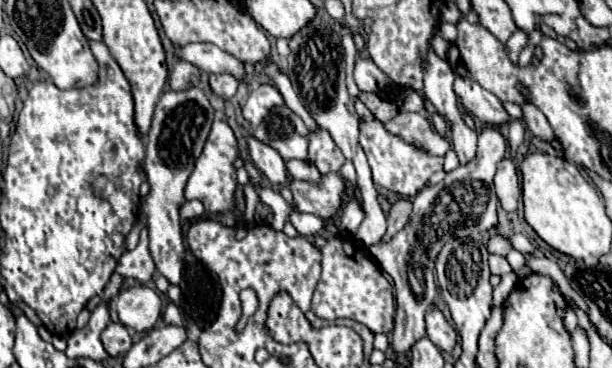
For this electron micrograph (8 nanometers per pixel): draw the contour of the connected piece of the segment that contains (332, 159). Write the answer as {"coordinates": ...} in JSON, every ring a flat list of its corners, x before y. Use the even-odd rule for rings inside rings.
{"coordinates":[[320,129,318,133,310,133,310,161,318,167,320,173,330,173,330,171,340,171,344,163,342,151,336,147,328,131]]}

